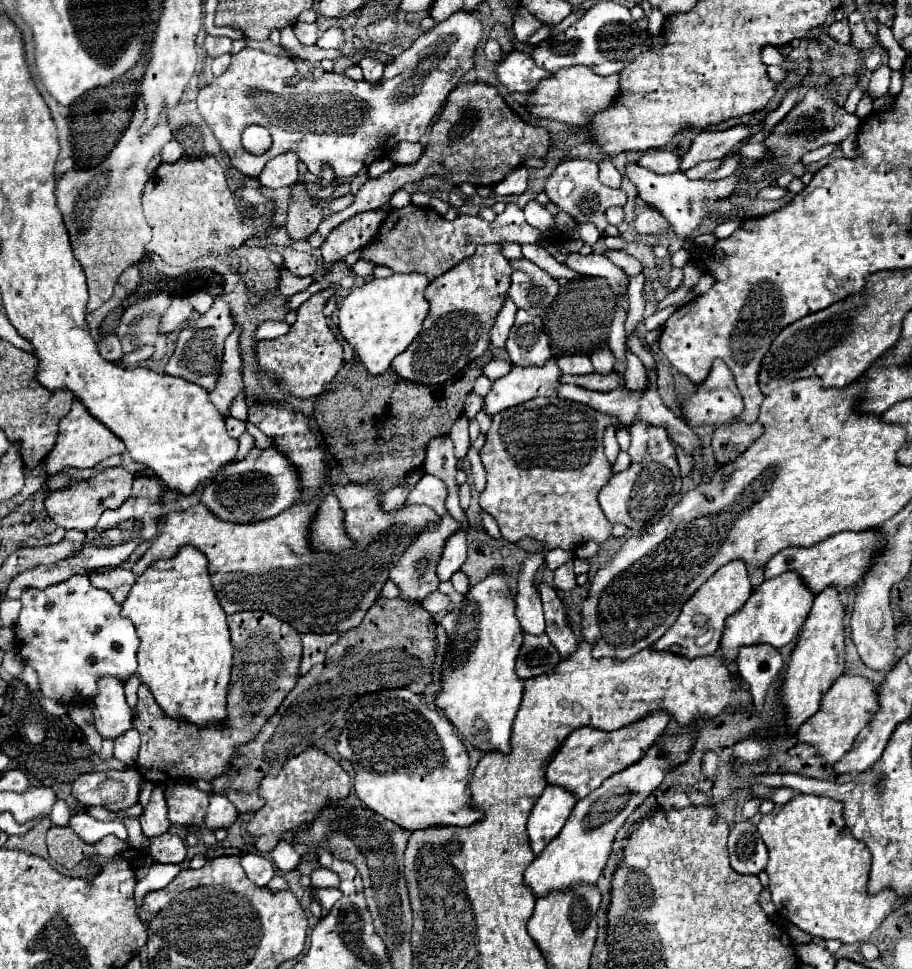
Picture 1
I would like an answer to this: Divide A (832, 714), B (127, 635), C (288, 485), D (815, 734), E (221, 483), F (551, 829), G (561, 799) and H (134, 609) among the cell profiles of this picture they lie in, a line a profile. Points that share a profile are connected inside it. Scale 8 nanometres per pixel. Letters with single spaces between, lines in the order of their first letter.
A D
B
C E
F G
H

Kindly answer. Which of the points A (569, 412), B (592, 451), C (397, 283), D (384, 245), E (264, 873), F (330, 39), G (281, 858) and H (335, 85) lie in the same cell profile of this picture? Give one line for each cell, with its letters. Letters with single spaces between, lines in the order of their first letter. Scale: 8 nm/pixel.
A B
C
D
E
F
G
H

